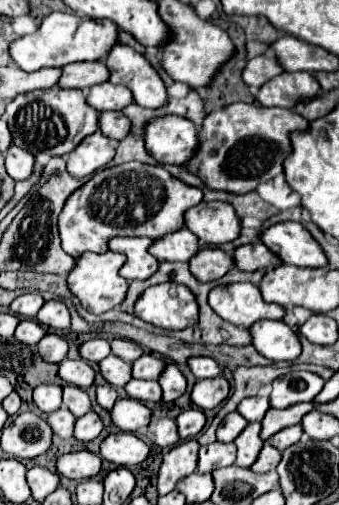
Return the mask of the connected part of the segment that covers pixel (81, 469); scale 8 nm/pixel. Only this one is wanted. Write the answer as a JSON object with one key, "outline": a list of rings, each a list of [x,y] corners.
{"outline":[[[74,451],[60,455],[56,461],[56,471],[62,477],[70,479],[88,479],[100,473],[102,459],[90,451]]]}

